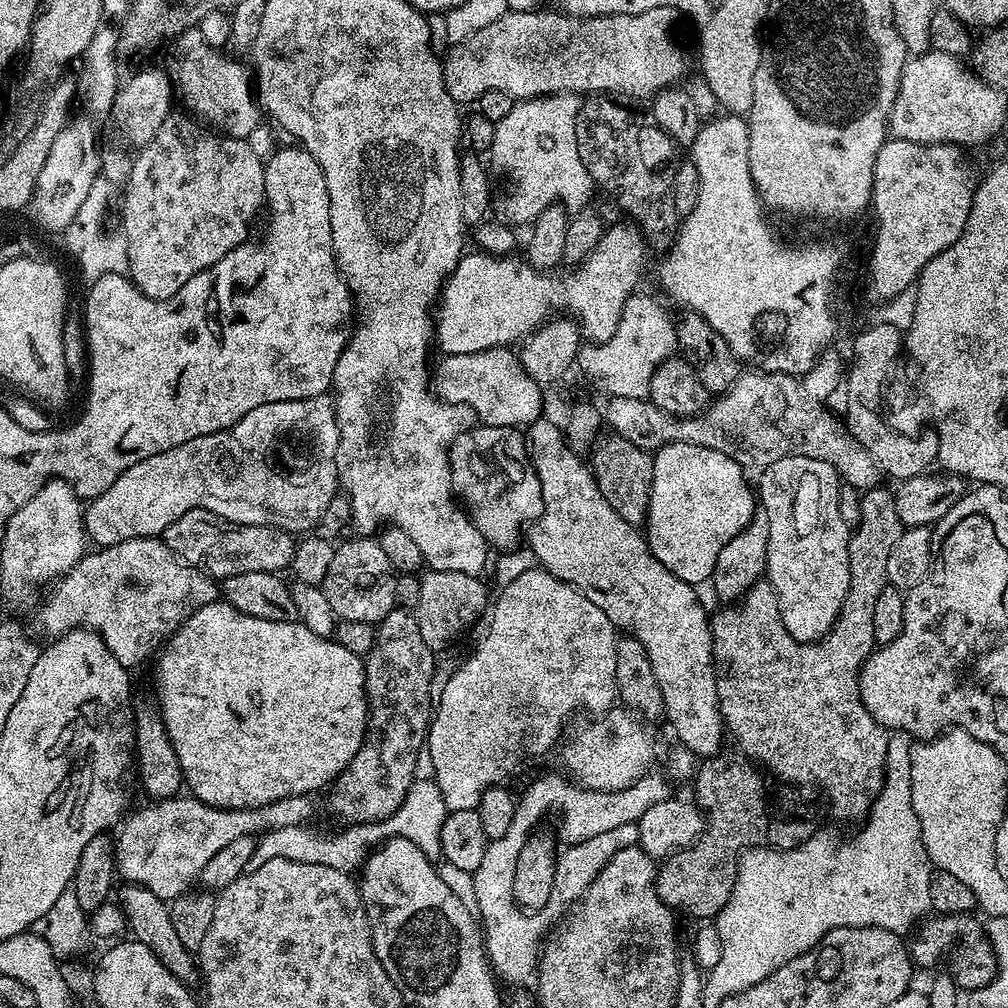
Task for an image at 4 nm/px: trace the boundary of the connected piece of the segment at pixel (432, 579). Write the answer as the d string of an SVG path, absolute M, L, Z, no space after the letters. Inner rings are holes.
M427 569L419 577L419 581L419 606L415 609L418 630L421 631L426 646L430 646L435 652L442 652L442 649L461 634L463 628L477 618L477 612L487 609L488 594L483 579L452 571Z

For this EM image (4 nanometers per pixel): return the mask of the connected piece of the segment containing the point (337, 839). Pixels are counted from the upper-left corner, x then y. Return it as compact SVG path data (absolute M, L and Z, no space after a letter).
M394 815L374 823L363 824L355 830L350 830L352 832L344 836L340 834L334 834L331 837L322 834L315 835L303 825L283 827L282 830L263 833L259 837L260 842L257 844L252 856L247 857L246 868L247 871L253 872L266 865L266 863L273 861L274 858L284 858L288 861L298 861L300 864L330 866L332 869L352 874L363 865L370 849L379 847L386 840L400 836L398 828L400 828L400 820L396 820Z

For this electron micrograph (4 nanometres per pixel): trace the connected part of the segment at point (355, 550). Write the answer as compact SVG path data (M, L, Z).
M356 538L349 544L335 549L330 562L330 570L326 570L322 589L326 601L337 621L366 622L377 625L390 614L392 608L397 607L396 577L392 571L390 558L382 554L382 546L376 538Z

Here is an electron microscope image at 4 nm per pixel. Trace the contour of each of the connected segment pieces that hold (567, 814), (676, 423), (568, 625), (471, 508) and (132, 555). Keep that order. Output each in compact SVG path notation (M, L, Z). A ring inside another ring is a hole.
M563 775L540 776L524 792L524 797L516 800L514 818L506 834L489 839L485 854L475 872L471 873L472 896L476 899L475 911L484 938L484 950L488 954L488 963L501 981L512 986L527 985L538 971L538 953L542 948L542 935L532 928L533 917L516 905L514 890L514 870L518 866L518 854L522 846L533 835L532 827L548 812L551 804L560 804L560 836L565 845L586 842L588 838L597 837L606 830L618 826L635 824L658 802L666 798L664 780L660 776L648 776L635 784L621 788L618 792L591 792L589 788L573 787L568 796L569 781ZM568 783L568 784L567 784ZM480 911L480 912L479 912ZM504 979L504 980L503 980Z
M748 370L741 373L739 379L727 392L721 393L708 409L698 416L691 417L673 417L646 398L640 400L600 394L597 395L597 399L593 399L592 405L601 421L606 426L608 424L615 435L623 437L625 443L632 444L644 452L654 452L662 445L671 443L706 446L707 449L717 450L728 457L733 457L741 468L745 470L752 468L754 472L766 469L786 456L804 455L830 462L847 485L849 483L864 492L877 487L881 483L882 473L875 459L868 453L863 443L849 434L843 423L838 424L837 415L826 409L821 401L813 399L808 392L805 396L800 396L802 386L803 383L795 376L784 375L781 372Z
M535 566L524 574L519 575L518 578L514 579L514 582L505 588L500 588L498 594L500 594L500 597L497 598L496 605L494 605L494 600L490 608L492 625L489 626L488 633L484 636L484 641L473 650L472 657L464 665L461 666L460 664L455 669L452 677L449 678L446 688L442 690L441 700L434 704L436 717L430 720L426 728L426 756L427 759L428 756L432 759L433 773L431 772L431 775L435 779L438 790L441 791L448 812L479 809L482 794L486 794L486 790L503 785L505 783L504 779L531 752L536 752L539 748L544 752L548 752L552 747L552 751L557 747L558 741L565 731L564 723L567 722L568 716L582 711L583 708L589 708L592 714L596 714L601 710L613 707L618 700L616 690L616 642L618 630L612 625L610 618L606 618L606 614L602 614L602 610L598 610L598 606L594 606L594 602L590 602L590 598L583 596L572 584L562 582L554 574L545 572L539 566Z
M473 426L458 434L452 443L450 470L455 495L493 549L515 549L520 535L544 512L542 486L532 469L525 437L517 429Z
M143 536L142 538L130 538L126 542L118 542L109 548L100 548L99 550L89 551L74 567L67 572L59 580L55 581L47 589L48 597L39 605L40 608L40 628L48 635L48 638L55 638L57 636L64 636L67 632L73 632L75 628L87 628L89 632L98 632L102 638L102 642L106 642L106 646L110 650L110 654L114 654L114 658L118 658L118 662L126 669L135 670L148 655L151 657L167 641L168 637L176 632L190 619L191 616L202 606L207 604L217 603L221 599L222 592L210 577L204 572L199 572L198 569L192 568L191 563L185 562L177 553L171 552L168 549L167 543L163 539L155 536Z

